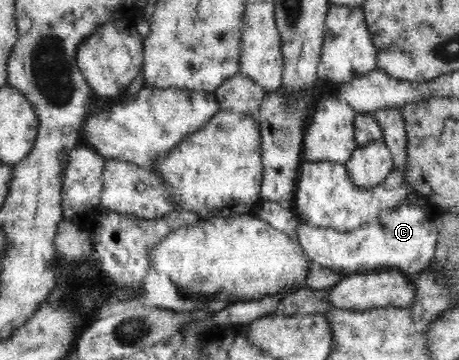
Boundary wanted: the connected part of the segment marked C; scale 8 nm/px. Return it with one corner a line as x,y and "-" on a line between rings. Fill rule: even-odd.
409,193
403,204
386,212
380,220
358,230
338,232
333,228
313,227
299,219
295,233
307,258
326,268
347,275
388,267
409,276
429,268
438,238
438,218
442,213
438,206
432,205
423,195

